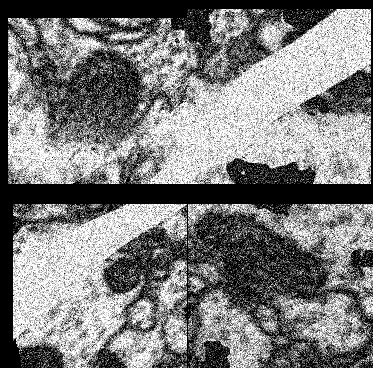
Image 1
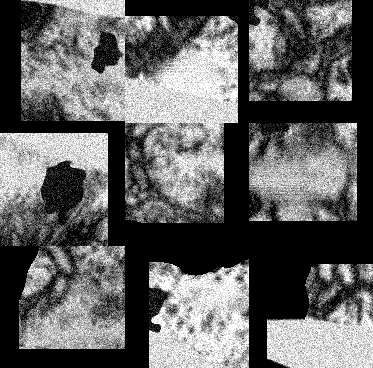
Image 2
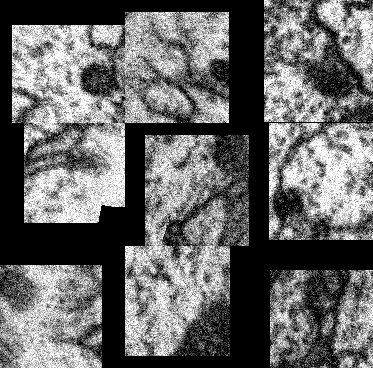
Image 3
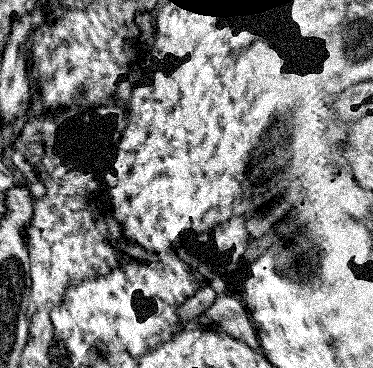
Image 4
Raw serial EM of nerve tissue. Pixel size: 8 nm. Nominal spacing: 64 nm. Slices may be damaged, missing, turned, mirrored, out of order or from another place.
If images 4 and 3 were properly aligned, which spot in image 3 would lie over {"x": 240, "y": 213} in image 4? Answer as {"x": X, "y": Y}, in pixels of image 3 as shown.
{"x": 214, "y": 198}

